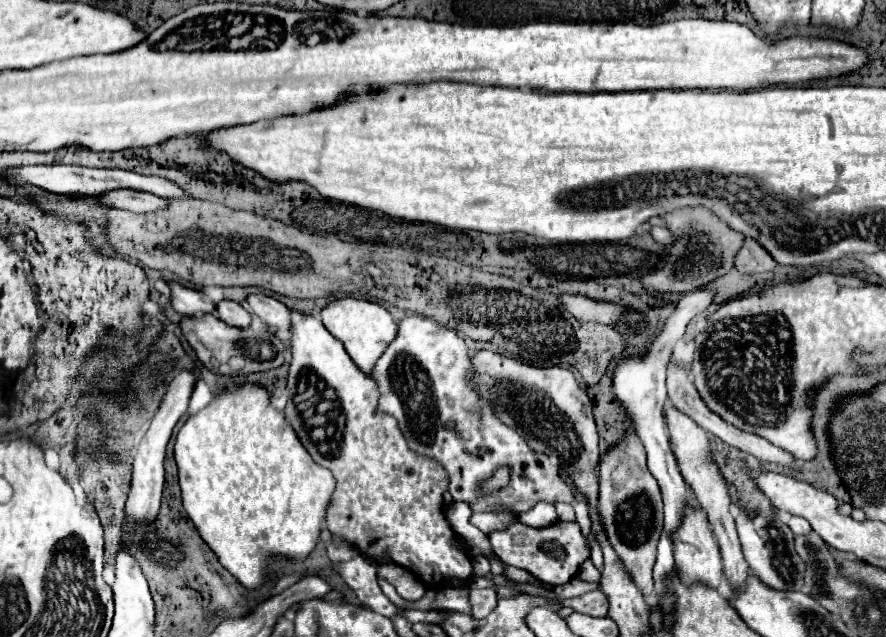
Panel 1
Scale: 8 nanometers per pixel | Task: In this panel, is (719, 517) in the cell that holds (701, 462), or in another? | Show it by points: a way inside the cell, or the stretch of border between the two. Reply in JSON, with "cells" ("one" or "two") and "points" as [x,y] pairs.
{"cells":"one","points":[[717,490]]}

